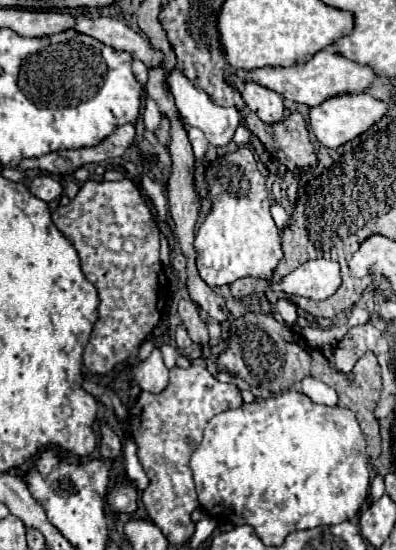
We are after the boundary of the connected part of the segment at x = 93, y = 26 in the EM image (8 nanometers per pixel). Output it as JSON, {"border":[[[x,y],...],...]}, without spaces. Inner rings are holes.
{"border":[[[79,18],[77,32],[89,34],[97,38],[99,42],[115,48],[129,52],[133,60],[141,60],[147,68],[159,68],[165,64],[165,56],[161,50],[153,48],[147,38],[131,30],[127,24],[115,20],[115,18]]]}

